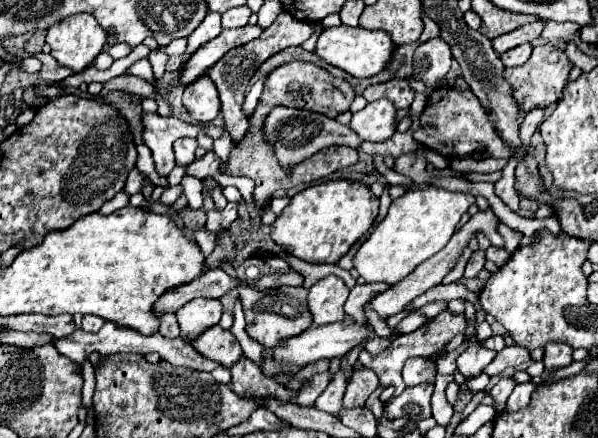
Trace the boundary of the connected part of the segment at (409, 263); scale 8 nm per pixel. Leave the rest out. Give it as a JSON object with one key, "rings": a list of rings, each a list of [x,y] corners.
{"rings":[[[444,188],[408,190],[392,200],[382,224],[366,238],[354,256],[354,268],[366,282],[396,284],[408,276],[418,264],[440,252],[456,232],[456,226],[468,206],[474,204],[472,194],[450,192]]]}

